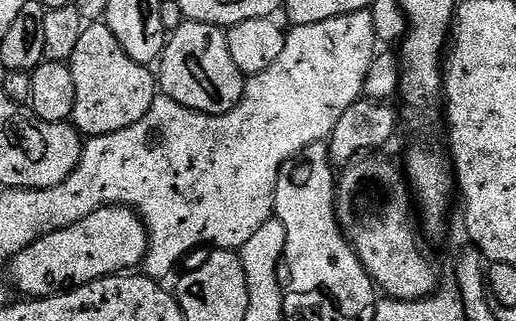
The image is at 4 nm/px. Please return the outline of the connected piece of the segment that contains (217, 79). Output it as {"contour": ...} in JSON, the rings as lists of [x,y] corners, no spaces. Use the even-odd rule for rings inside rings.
{"contour":[[[190,20],[178,26],[176,31],[167,37],[164,52],[158,61],[158,88],[163,95],[174,98],[174,102],[186,106],[191,112],[221,116],[238,106],[245,83],[244,73],[238,70],[238,66],[234,66],[234,58],[230,58],[228,34],[221,25]]]}

